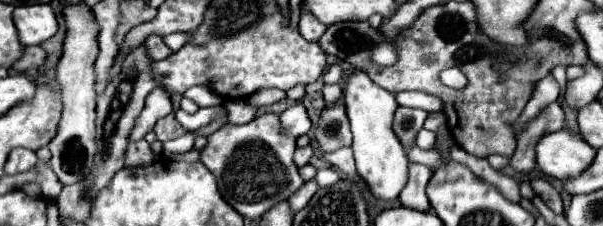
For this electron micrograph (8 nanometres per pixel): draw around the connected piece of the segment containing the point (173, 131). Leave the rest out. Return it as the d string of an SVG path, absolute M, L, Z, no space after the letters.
M169 114L165 118L161 118L157 124L155 124L155 134L157 134L157 140L161 142L167 142L167 140L173 140L181 134L185 134L187 130L175 120L175 114Z

